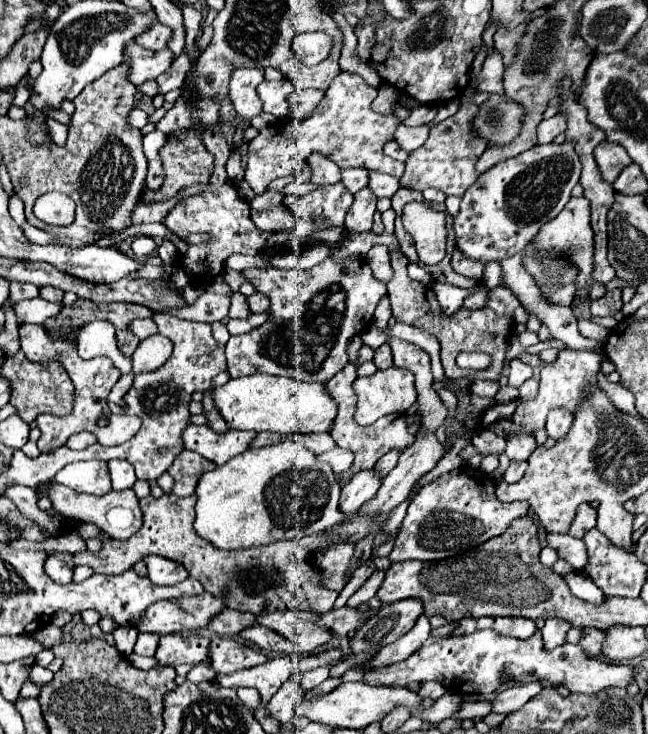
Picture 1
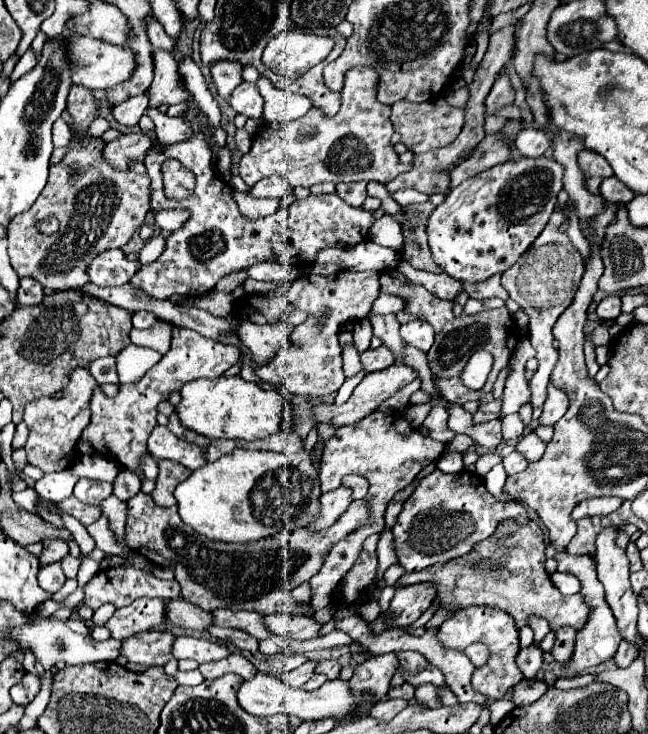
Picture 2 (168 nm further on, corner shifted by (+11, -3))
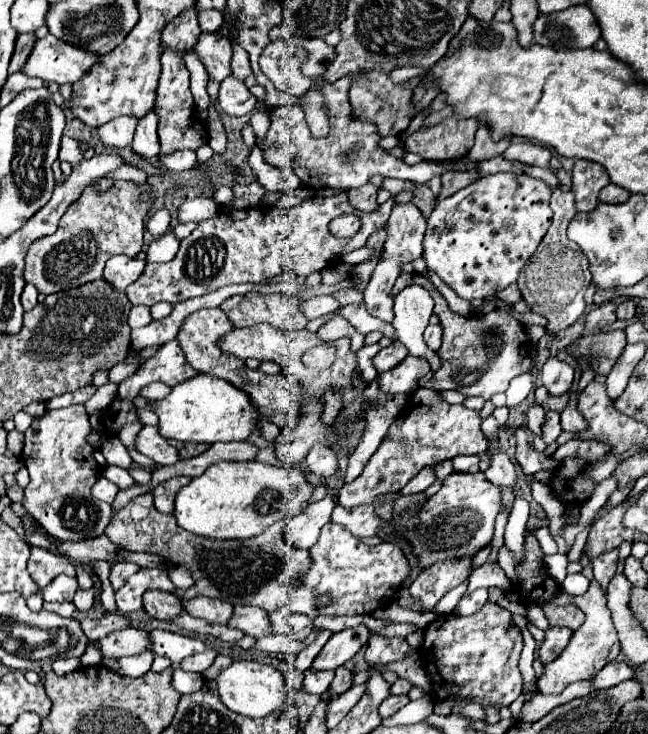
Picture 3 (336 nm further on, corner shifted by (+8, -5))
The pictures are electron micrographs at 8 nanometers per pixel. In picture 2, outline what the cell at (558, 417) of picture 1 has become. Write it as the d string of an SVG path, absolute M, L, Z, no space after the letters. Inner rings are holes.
M550 383L540 423L542 425L556 425L562 419L562 415L566 413L566 409L568 409L568 397L566 397L566 393Z

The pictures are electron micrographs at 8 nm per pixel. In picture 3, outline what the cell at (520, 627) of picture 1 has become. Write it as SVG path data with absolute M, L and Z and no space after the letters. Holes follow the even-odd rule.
M487 601L481 611L469 617L457 613L439 615L425 629L425 645L419 647L419 659L421 663L425 661L425 671L433 681L433 701L449 697L461 701L471 697L483 707L503 707L511 705L523 691L523 677L517 667L521 649L523 637L519 627L513 623L511 613L497 603Z

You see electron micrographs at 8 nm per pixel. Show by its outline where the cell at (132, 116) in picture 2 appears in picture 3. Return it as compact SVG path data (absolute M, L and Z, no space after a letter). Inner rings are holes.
M117 117L99 127L99 137L109 147L127 147L135 135L135 117Z

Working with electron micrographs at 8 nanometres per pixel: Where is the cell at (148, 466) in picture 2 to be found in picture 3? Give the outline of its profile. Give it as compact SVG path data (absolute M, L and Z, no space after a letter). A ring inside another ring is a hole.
M131 423L131 425L123 427L123 429L121 429L121 433L119 433L117 437L121 439L121 443L123 443L125 447L135 449L135 439L137 439L137 433L139 433L139 431L141 431L139 423Z

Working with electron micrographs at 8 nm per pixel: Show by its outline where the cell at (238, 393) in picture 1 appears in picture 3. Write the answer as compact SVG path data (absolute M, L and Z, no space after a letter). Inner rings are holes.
M197 375L183 381L175 385L163 401L151 403L159 415L159 431L165 439L211 445L215 441L247 441L249 435L259 429L259 411L247 393L211 375Z

